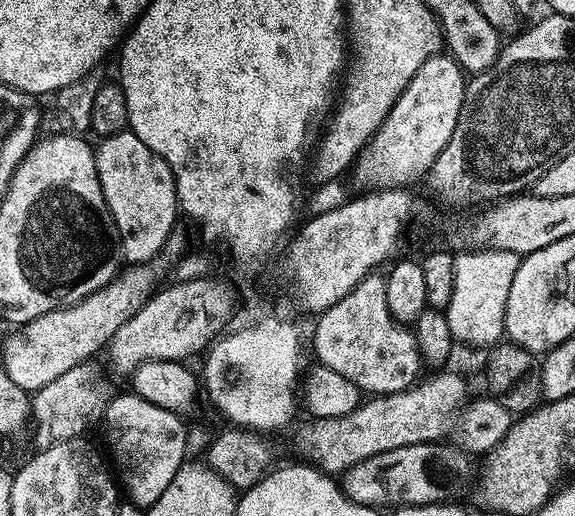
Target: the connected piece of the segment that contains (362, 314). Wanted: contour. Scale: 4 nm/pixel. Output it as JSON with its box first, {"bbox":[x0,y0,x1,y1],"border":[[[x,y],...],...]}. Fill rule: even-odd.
{"bbox":[316,275,422,395],"border":[[[369,275],[363,277],[355,287],[338,303],[319,314],[316,325],[316,357],[319,364],[326,369],[338,371],[350,383],[360,388],[364,395],[383,395],[385,393],[401,393],[417,384],[422,373],[422,363],[410,363],[410,349],[394,349],[394,327],[396,318],[386,303],[386,281],[383,276]]]}

